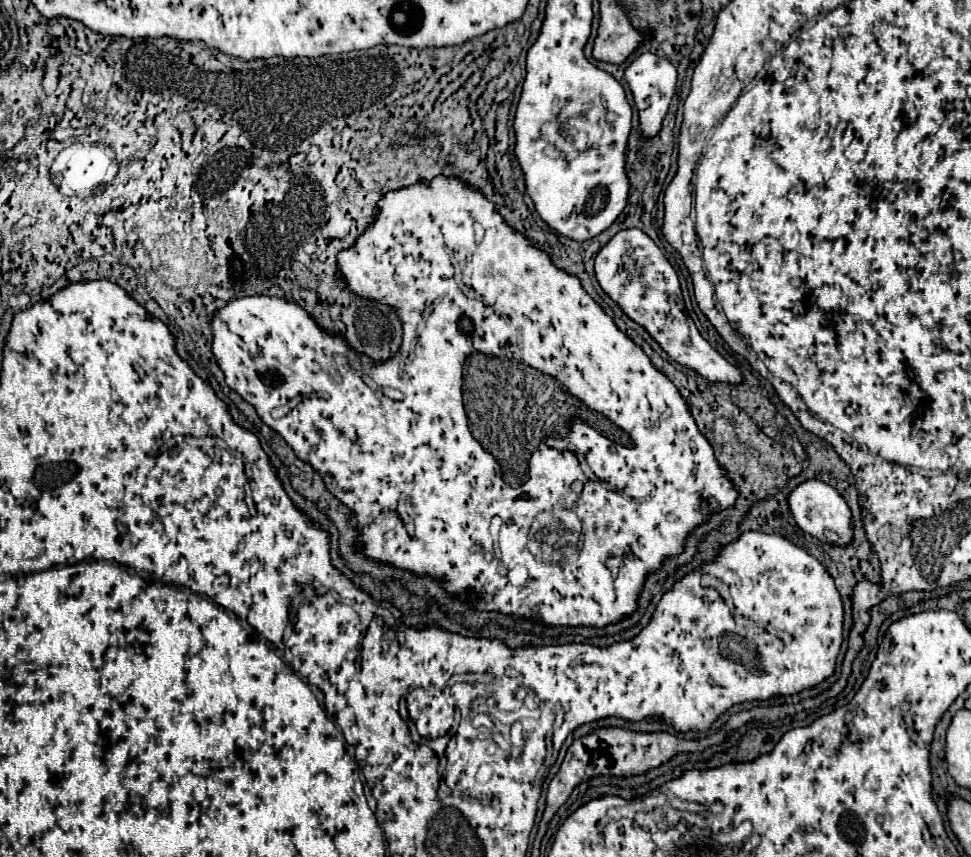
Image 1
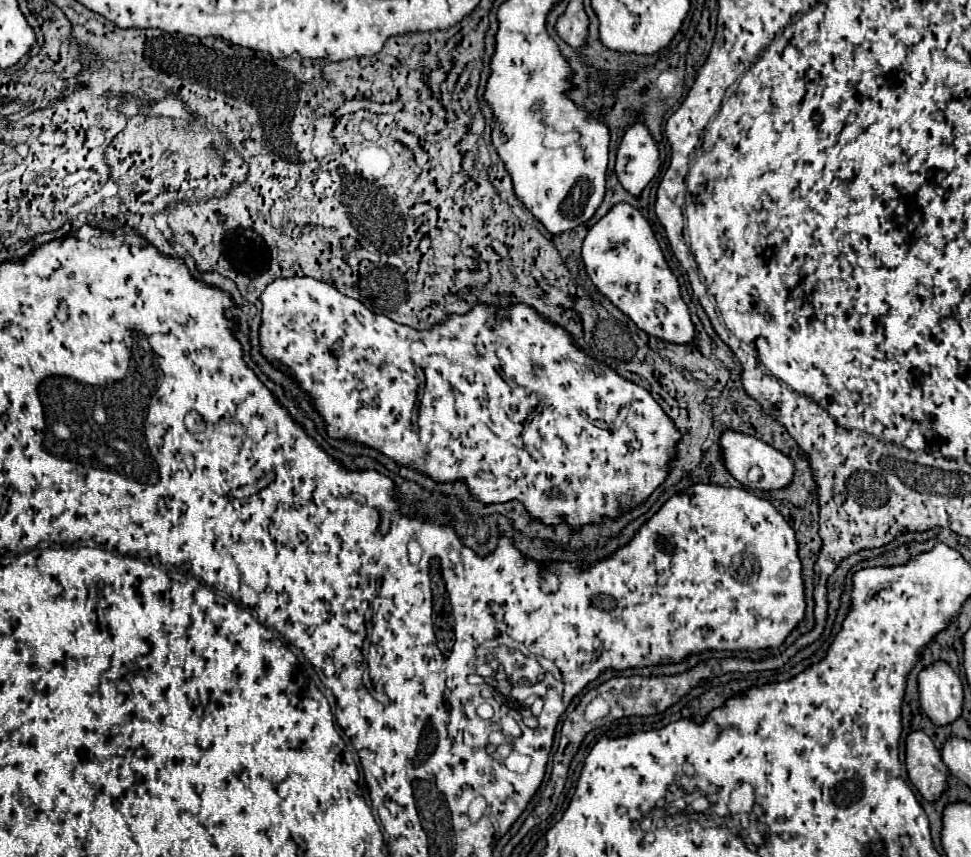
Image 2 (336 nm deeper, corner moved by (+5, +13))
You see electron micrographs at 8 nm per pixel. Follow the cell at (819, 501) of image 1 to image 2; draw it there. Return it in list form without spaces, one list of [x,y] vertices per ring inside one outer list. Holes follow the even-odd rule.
[[[725,432],[721,436],[721,448],[723,448],[723,456],[725,456],[725,466],[727,470],[731,472],[733,478],[737,478],[743,486],[747,488],[759,488],[759,490],[781,490],[781,488],[787,488],[789,482],[793,482],[793,460],[787,458],[785,454],[781,454],[779,450],[775,450],[773,446],[769,446],[767,442],[759,440],[759,438],[753,438],[749,434],[739,434],[739,432]],[[753,466],[759,466],[763,476],[759,482],[749,482],[747,480],[747,472],[753,468]]]

